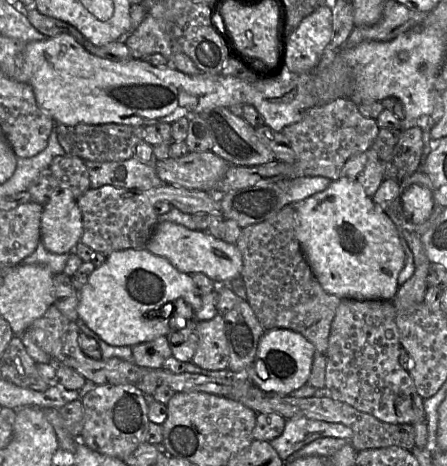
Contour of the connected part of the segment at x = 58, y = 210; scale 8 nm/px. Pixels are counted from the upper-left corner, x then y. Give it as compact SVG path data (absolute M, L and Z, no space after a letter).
M58 190L43 207L41 242L54 254L74 252L83 234L82 214L72 194Z

